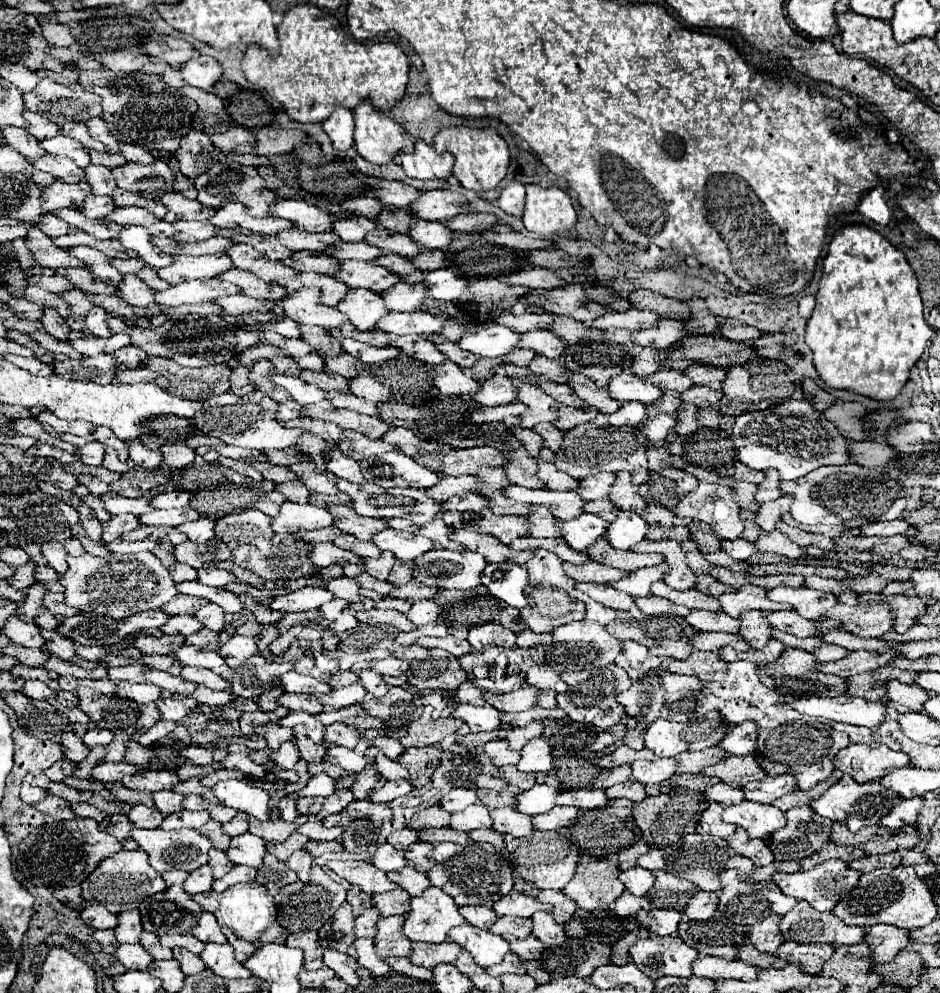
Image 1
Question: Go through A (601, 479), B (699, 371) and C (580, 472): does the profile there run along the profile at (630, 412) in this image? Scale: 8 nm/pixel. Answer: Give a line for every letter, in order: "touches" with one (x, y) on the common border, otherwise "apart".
A: apart
B: apart
C: touches (622, 425)

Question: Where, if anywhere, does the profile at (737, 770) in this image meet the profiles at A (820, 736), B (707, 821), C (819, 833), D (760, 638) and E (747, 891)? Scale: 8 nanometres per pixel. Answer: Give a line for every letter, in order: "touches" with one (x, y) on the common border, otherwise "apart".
A: touches (759, 765)
B: apart
C: apart
D: apart
E: apart

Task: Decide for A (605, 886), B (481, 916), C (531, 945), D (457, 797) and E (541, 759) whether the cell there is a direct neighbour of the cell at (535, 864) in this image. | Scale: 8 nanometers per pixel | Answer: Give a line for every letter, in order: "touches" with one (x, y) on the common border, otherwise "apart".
A: touches (573, 872)
B: apart
C: apart
D: apart
E: apart

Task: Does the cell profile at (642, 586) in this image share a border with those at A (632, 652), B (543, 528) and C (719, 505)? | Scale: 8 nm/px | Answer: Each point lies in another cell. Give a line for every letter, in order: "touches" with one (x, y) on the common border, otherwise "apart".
A: apart
B: apart
C: apart

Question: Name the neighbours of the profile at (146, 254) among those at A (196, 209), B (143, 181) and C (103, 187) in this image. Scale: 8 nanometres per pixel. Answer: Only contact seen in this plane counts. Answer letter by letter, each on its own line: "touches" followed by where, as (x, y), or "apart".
A: apart
B: apart
C: apart

